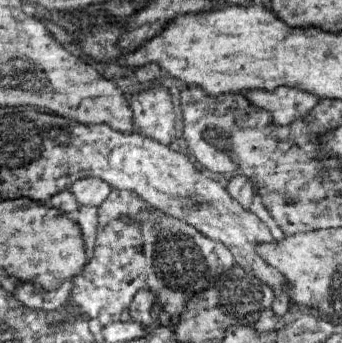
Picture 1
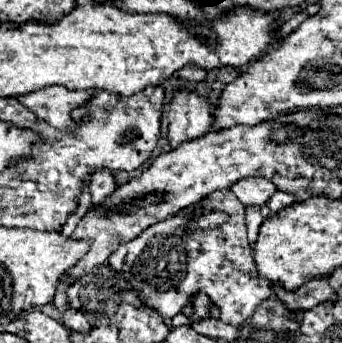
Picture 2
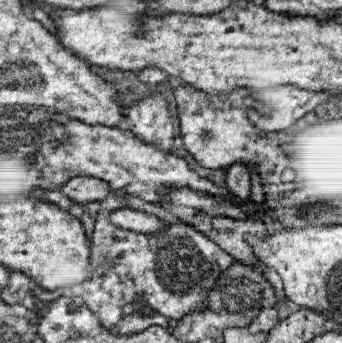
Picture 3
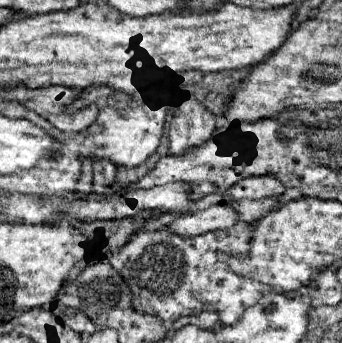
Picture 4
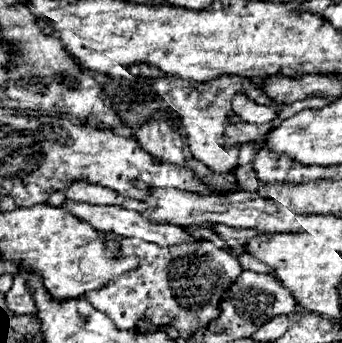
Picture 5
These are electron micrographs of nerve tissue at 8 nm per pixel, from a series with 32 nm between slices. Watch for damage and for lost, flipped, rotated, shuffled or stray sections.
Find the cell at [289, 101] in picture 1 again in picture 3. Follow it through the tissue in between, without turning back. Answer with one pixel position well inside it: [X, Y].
[289, 103]

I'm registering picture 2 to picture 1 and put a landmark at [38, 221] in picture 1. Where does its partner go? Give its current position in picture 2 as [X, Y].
[303, 221]

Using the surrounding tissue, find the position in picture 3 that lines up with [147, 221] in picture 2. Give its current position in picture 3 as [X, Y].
[194, 221]

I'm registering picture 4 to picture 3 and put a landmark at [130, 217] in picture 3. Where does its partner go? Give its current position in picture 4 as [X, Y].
[211, 217]

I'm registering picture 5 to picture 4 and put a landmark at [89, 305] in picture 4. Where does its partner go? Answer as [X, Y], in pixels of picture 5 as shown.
[263, 313]

